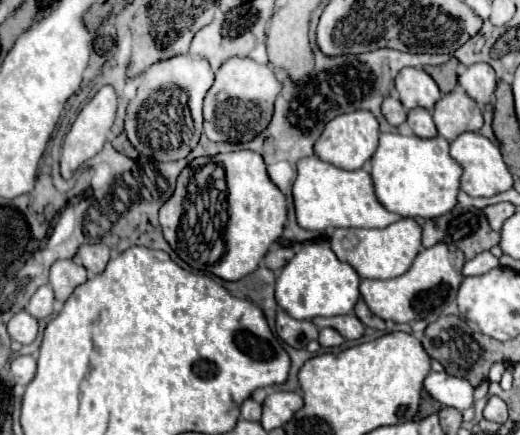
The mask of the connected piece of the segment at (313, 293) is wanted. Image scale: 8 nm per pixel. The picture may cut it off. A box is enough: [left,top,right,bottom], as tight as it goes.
[276,241,360,319]

